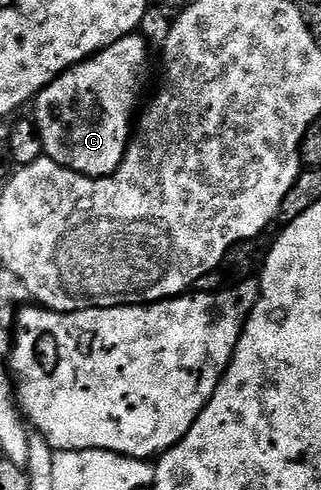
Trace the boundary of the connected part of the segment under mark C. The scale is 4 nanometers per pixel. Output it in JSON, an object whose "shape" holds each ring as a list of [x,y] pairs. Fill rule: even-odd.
{"shape":[[[139,36],[123,37],[108,49],[94,53],[80,65],[66,69],[34,98],[33,120],[41,135],[43,152],[61,167],[86,177],[109,177],[123,162],[123,156],[129,148],[129,138],[133,133],[135,104],[143,93],[143,76],[147,73],[147,41]]]}

